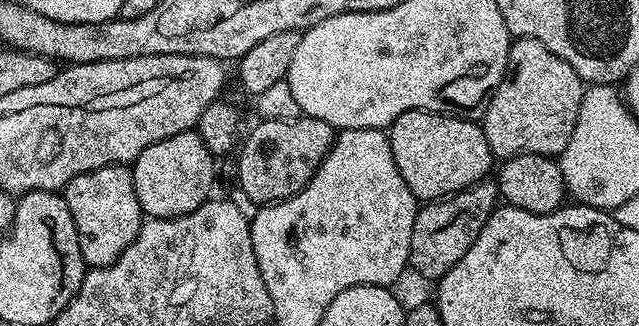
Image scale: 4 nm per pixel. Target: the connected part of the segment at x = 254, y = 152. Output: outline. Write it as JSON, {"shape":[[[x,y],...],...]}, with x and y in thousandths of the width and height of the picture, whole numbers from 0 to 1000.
{"shape":[[[471,350],[460,374],[435,374],[433,368],[407,368],[402,393],[394,408],[380,420],[372,454],[376,506],[369,528],[376,537],[372,571],[387,595],[402,632],[429,626],[433,613],[452,613],[460,595],[466,595],[491,546],[498,509],[510,485],[510,472],[520,454],[523,396],[510,374],[498,362],[485,362]]]}

